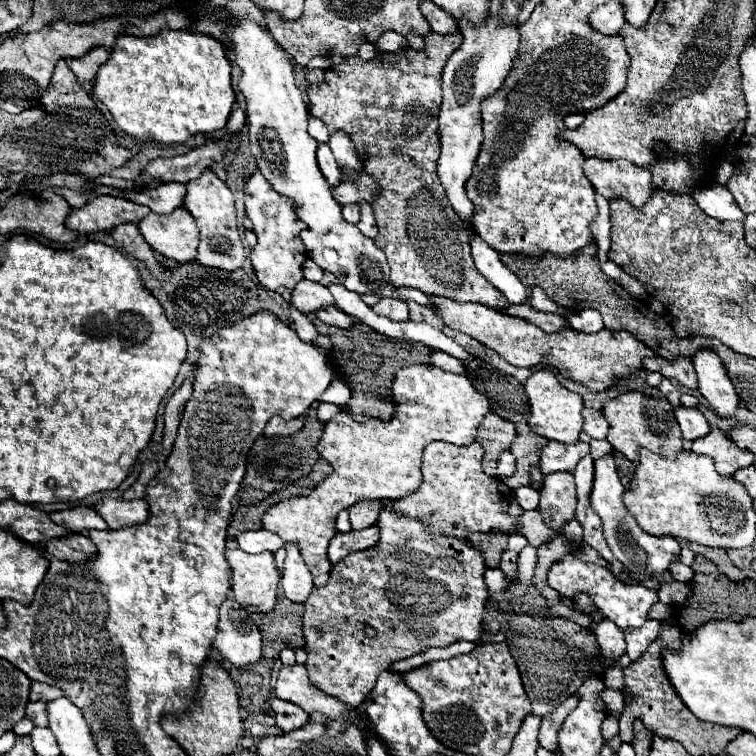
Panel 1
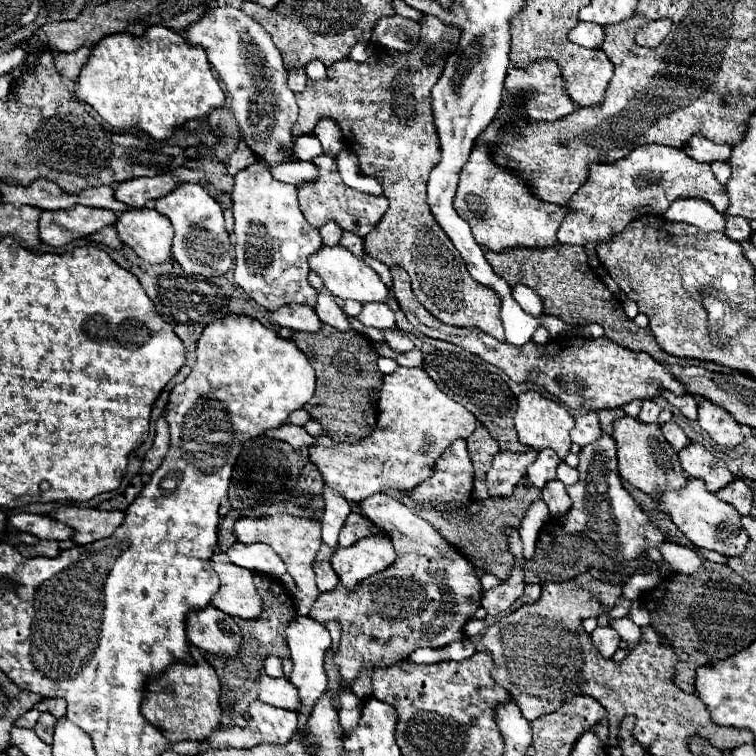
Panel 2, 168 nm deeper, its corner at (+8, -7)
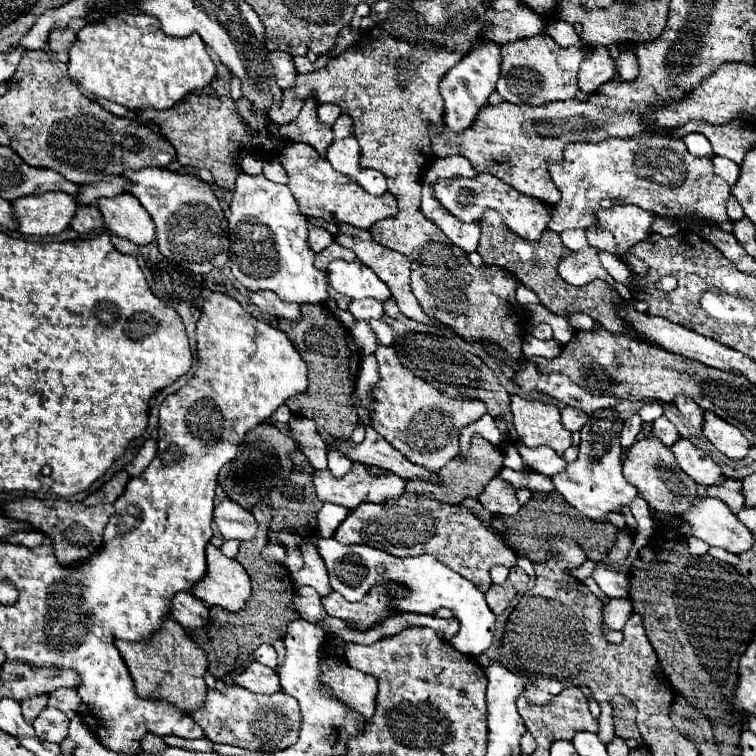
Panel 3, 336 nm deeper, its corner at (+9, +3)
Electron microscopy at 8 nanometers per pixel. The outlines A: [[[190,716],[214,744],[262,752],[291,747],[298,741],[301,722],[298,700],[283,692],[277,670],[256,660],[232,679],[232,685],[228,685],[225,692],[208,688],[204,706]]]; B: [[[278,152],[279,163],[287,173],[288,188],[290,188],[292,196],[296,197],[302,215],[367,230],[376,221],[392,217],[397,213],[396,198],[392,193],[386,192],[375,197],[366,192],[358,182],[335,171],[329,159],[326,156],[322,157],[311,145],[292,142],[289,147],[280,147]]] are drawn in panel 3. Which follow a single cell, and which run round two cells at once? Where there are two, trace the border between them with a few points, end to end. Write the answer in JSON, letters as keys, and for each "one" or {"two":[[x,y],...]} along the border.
{"A":{"two":[[232,683],[262,694],[282,691]]},"B":"one"}

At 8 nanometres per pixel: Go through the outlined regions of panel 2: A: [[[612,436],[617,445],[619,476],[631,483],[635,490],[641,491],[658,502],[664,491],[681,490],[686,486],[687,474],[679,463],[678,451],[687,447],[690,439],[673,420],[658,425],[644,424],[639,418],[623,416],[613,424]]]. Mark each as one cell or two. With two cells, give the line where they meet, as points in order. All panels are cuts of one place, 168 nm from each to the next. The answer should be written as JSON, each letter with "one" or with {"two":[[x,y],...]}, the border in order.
{"A":{"two":[[660,425],[660,432],[665,441],[677,452]]}}

